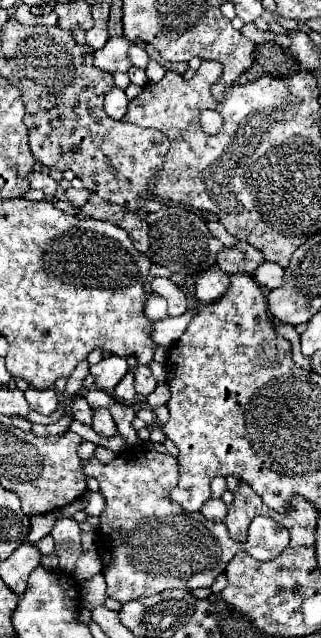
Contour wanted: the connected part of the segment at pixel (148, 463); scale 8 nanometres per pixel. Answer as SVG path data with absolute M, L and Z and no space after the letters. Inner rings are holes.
M139 446L119 452L117 458L109 464L101 464L93 458L91 462L83 462L83 466L85 474L93 476L99 482L101 494L107 500L107 508L99 516L101 528L97 534L97 548L103 562L103 574L107 580L109 598L129 602L163 590L211 588L211 584L225 572L229 560L239 550L243 550L243 544L229 536L227 526L223 522L205 520L201 512L185 512L179 504L173 504L169 500L169 492L177 484L177 460L171 458L169 454L159 454Z

